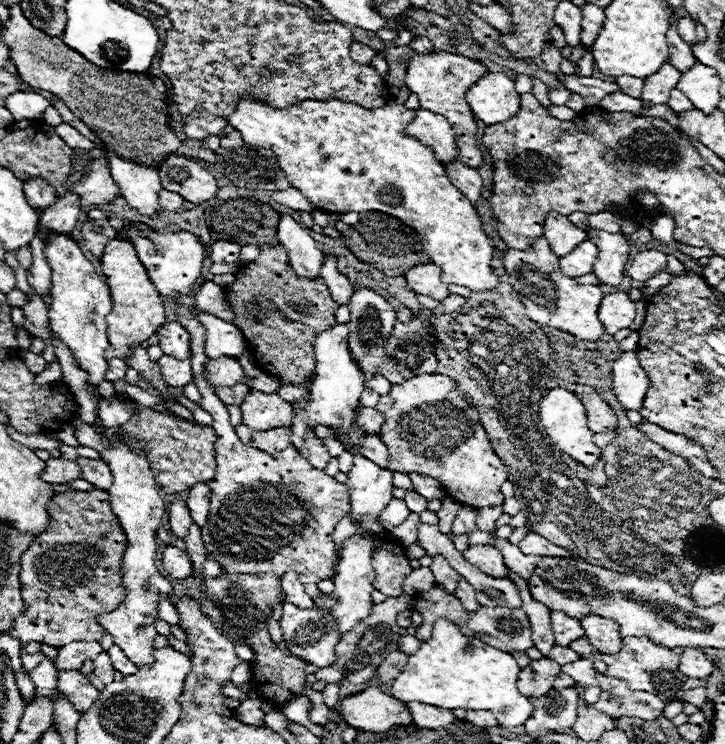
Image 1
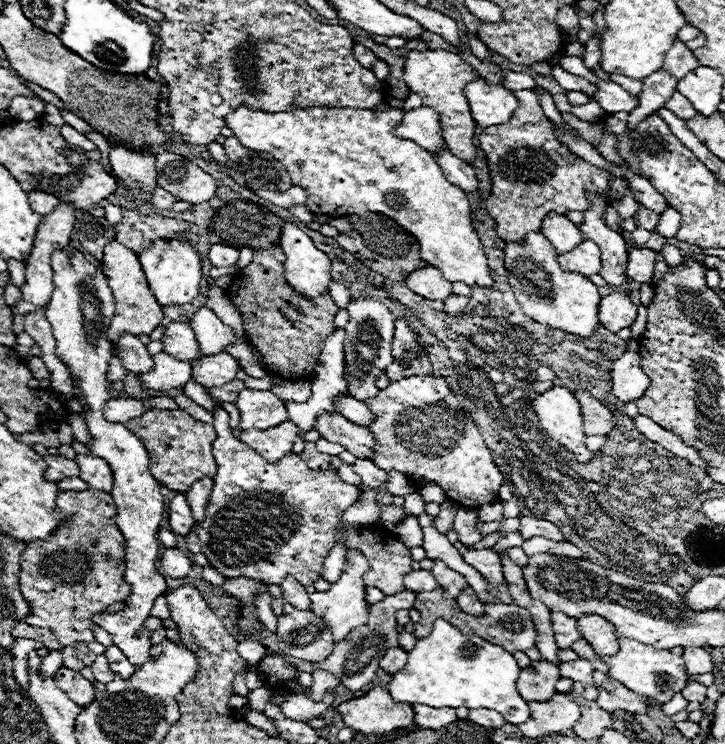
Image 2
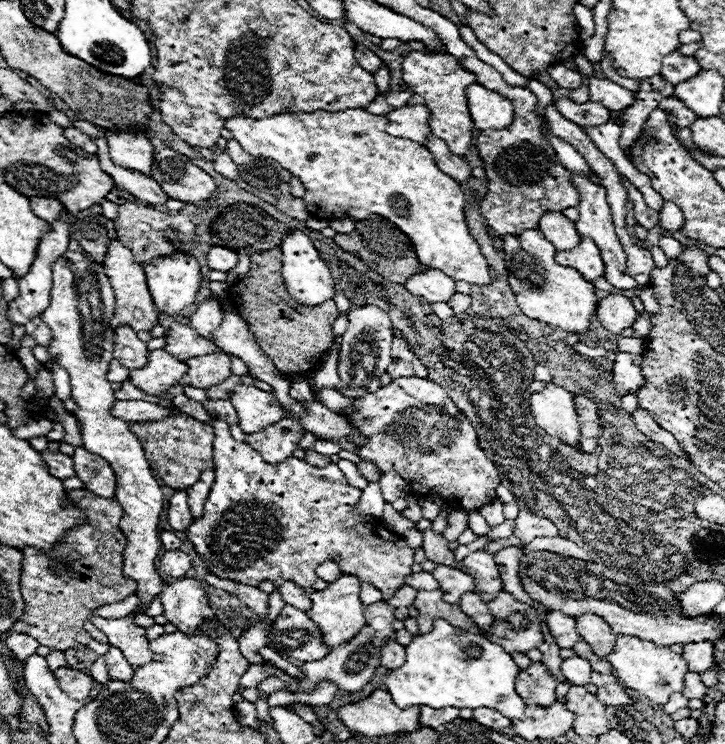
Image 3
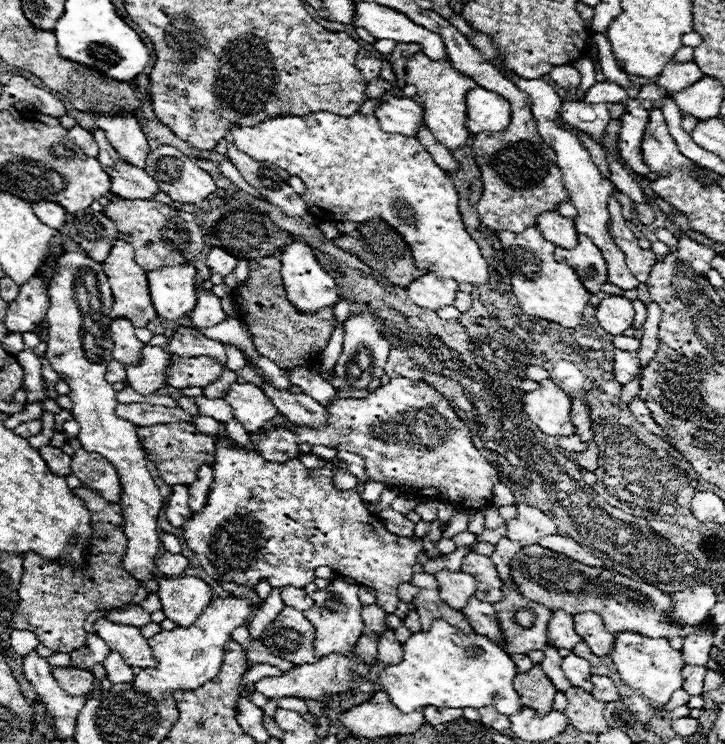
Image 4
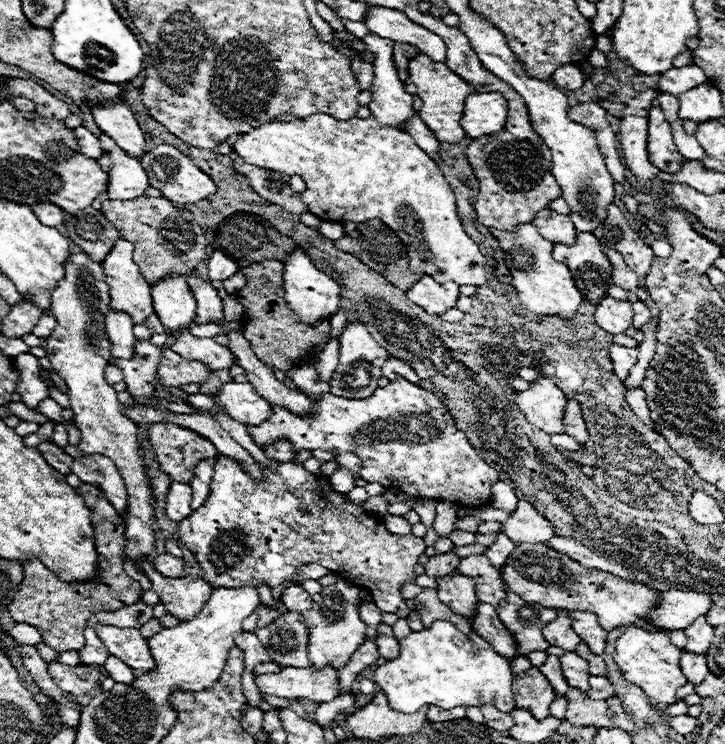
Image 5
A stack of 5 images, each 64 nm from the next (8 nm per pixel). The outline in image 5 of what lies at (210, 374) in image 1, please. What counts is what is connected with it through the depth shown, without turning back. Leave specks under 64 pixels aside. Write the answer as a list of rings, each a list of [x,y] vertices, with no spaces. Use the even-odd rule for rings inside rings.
[[[162,348],[162,360],[158,364],[158,384],[164,388],[182,386],[188,382],[204,382],[210,370],[198,360],[184,360],[180,354],[172,352],[170,348]]]

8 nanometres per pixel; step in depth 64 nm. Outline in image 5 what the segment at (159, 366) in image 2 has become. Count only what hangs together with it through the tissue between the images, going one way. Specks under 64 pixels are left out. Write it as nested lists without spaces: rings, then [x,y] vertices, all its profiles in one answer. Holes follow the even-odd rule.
[[[150,340],[134,342],[134,356],[130,360],[110,356],[108,364],[118,364],[120,372],[126,376],[124,384],[132,398],[146,398],[156,386],[156,368],[160,362],[160,348],[150,344]]]

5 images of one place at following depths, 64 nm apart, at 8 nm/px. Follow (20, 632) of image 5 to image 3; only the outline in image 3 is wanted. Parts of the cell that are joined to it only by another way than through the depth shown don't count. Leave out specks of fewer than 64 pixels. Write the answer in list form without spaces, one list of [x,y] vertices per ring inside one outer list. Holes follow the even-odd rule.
[[[10,632],[8,640],[6,640],[6,646],[16,654],[16,658],[20,662],[24,662],[30,654],[36,652],[36,648],[40,646],[40,642],[28,634],[18,634],[18,632]]]

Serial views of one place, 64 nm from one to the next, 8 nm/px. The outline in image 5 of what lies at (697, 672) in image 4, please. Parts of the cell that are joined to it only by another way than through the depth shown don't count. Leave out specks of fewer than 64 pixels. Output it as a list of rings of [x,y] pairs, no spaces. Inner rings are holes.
[[[682,652],[682,672],[686,674],[688,682],[700,684],[708,674],[708,666],[706,666],[706,656],[698,656],[694,652]]]

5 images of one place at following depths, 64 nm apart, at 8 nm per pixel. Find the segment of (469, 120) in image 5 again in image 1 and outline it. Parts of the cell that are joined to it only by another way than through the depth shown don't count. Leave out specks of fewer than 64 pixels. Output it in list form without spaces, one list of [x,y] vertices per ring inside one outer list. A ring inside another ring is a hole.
[[[488,72],[476,80],[466,92],[466,100],[476,116],[486,126],[506,122],[520,110],[520,94],[514,90],[510,76]]]

